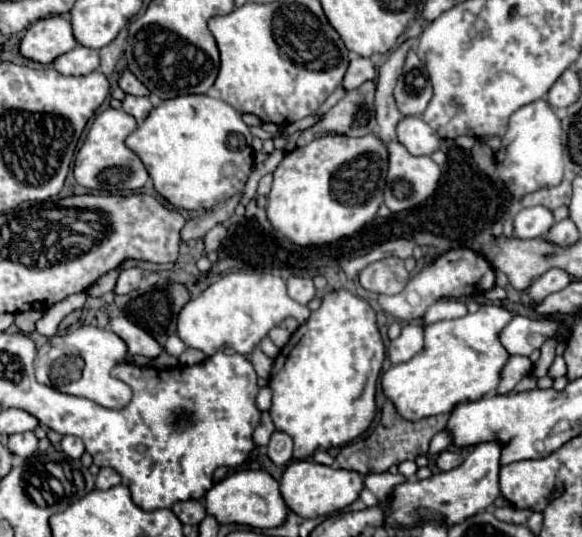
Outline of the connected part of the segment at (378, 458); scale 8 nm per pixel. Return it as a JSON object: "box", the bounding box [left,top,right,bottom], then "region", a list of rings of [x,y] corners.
{"box":[335,403,447,477],"region":[[[387,403],[383,407],[381,413],[381,421],[379,425],[371,431],[369,437],[359,437],[357,441],[345,445],[339,449],[335,461],[339,467],[347,469],[347,471],[357,471],[361,477],[369,475],[371,469],[373,473],[383,473],[387,471],[391,465],[399,465],[407,459],[415,459],[417,455],[427,455],[429,449],[429,441],[435,433],[439,433],[447,423],[447,415],[435,415],[435,417],[425,417],[417,423],[409,423],[405,419],[401,419],[397,415],[397,411],[393,409],[391,403]]]}

